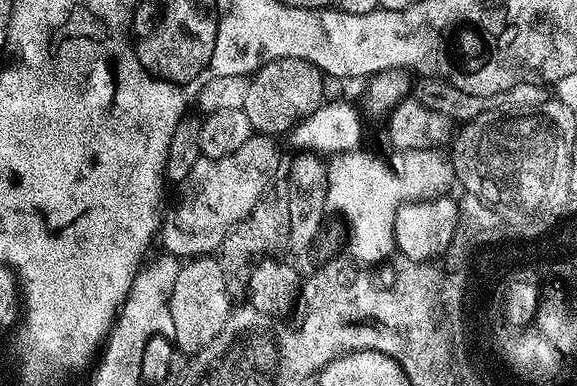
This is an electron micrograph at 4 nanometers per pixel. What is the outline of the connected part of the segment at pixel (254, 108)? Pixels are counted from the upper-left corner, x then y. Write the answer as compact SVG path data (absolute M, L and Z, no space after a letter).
M281 58L268 64L262 64L259 69L248 79L247 89L245 90L245 106L243 111L249 122L252 124L256 133L279 138L279 135L290 133L291 129L296 128L309 114L313 114L325 103L323 96L323 71L301 58Z

